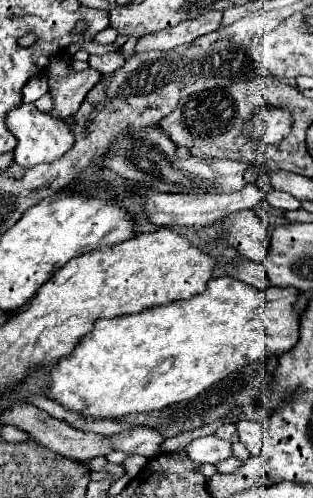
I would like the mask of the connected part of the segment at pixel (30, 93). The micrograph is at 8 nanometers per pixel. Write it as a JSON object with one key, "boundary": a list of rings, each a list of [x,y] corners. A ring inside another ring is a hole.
{"boundary":[[[40,74],[40,76],[34,76],[26,82],[26,86],[22,90],[22,94],[24,94],[22,100],[24,102],[36,102],[46,92],[48,92],[48,78],[44,74]]]}

